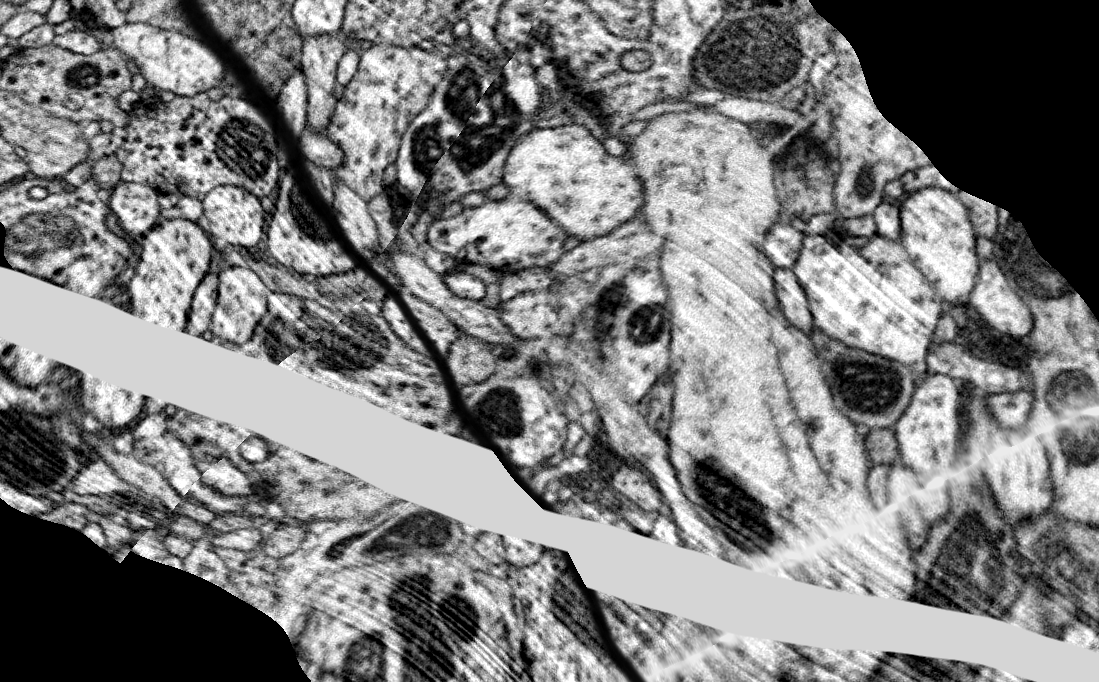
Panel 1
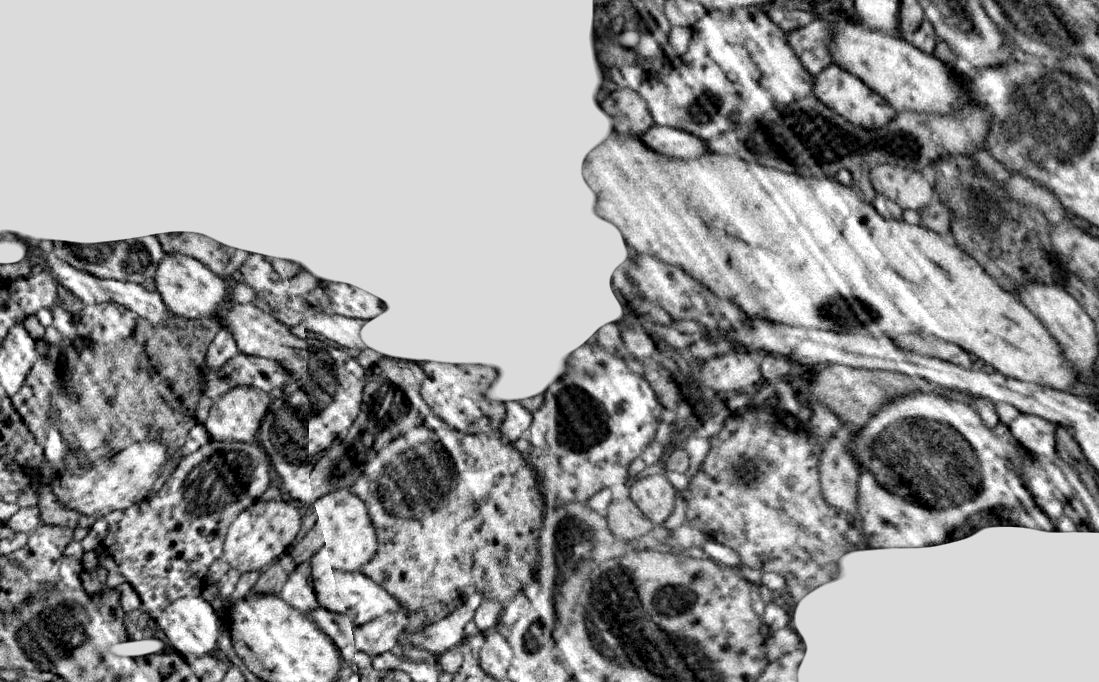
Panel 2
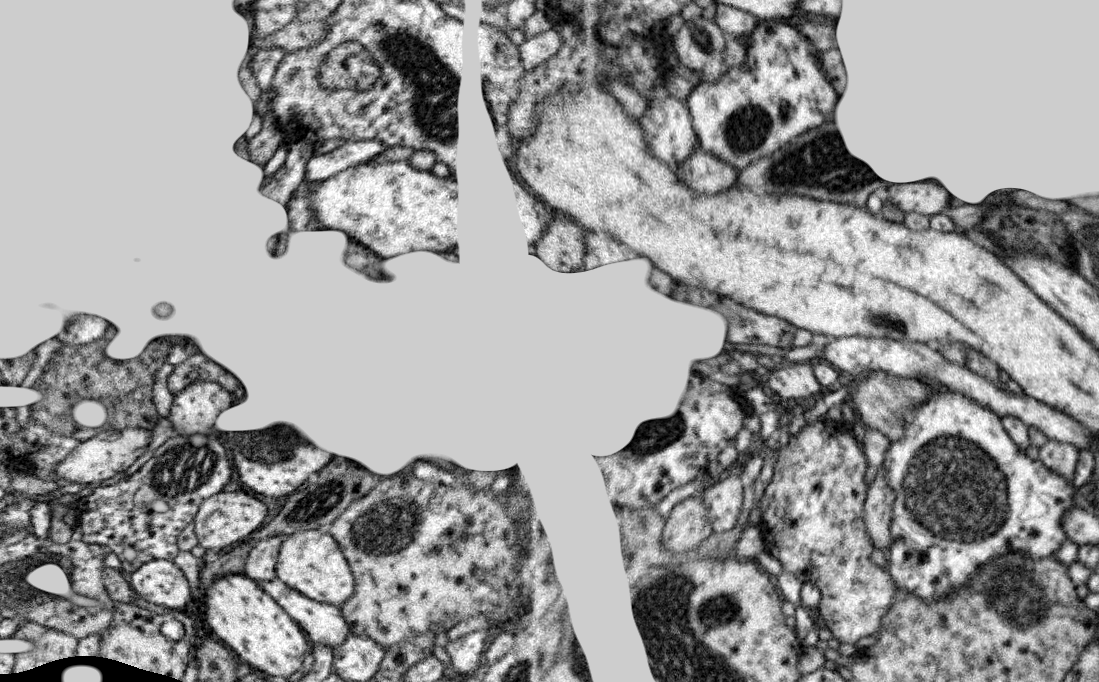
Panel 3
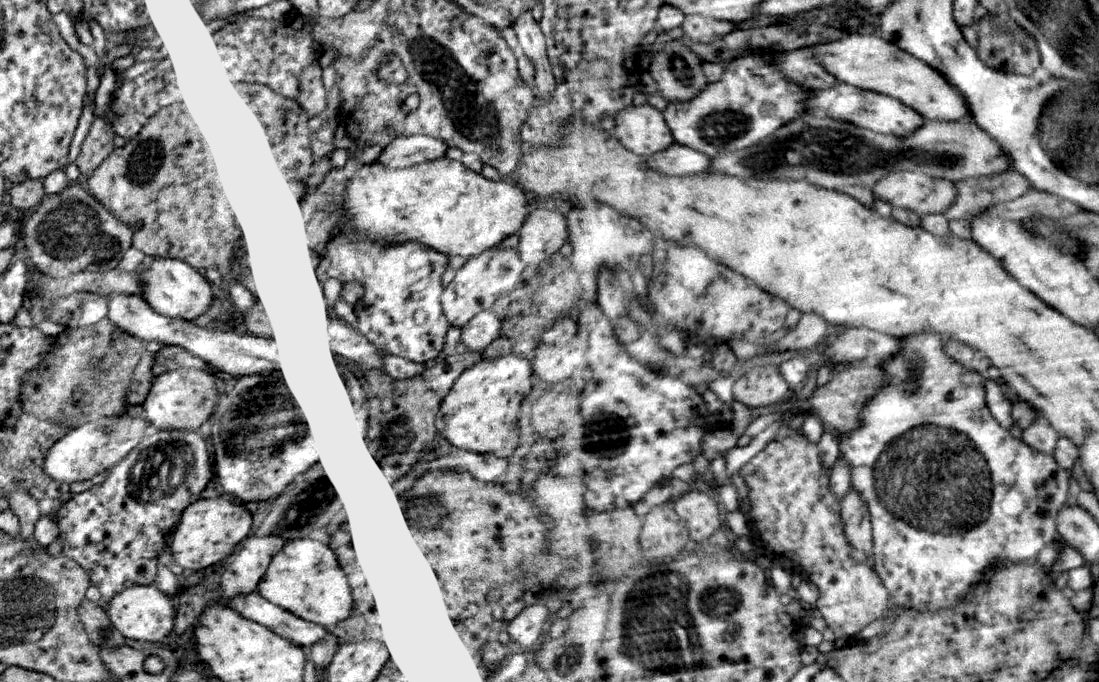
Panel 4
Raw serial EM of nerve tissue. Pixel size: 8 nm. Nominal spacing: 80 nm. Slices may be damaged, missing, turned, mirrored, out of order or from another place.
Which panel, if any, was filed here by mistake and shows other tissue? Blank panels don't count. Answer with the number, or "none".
none

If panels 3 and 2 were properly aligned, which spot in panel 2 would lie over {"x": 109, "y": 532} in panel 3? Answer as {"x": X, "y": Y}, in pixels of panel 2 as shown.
{"x": 136, "y": 567}

